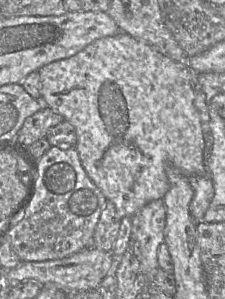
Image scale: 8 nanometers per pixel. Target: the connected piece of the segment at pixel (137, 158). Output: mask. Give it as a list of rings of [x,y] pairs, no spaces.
[[[120,32],[97,39],[75,55],[53,61],[37,71],[44,106],[62,115],[64,121],[75,127],[75,148],[82,166],[106,199],[113,202],[119,220],[125,216],[133,217],[153,200],[163,199],[169,188],[168,165],[189,178],[207,174],[202,122],[194,105],[191,70],[188,65],[176,62],[131,35]]]

